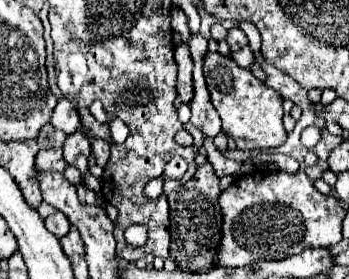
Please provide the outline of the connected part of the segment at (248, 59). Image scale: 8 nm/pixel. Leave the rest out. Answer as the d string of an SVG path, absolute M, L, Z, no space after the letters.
M246 45L241 50L235 51L230 55L230 57L234 59L240 67L244 67L245 69L250 69L252 63L254 63L254 56L249 48L250 47Z

